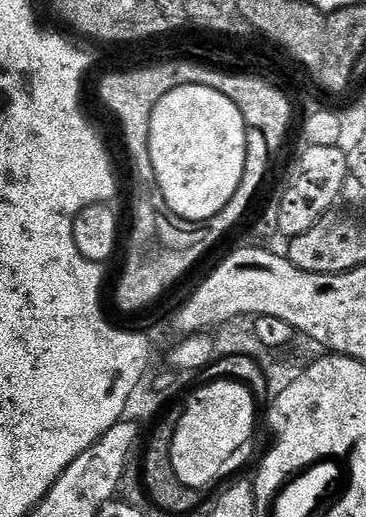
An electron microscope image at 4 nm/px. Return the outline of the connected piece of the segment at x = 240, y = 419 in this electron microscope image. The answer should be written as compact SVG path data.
M218 380L198 389L190 400L184 401L185 413L171 442L171 466L175 466L183 486L205 490L208 484L239 471L248 462L248 454L241 451L253 436L258 405L243 385L232 380Z

